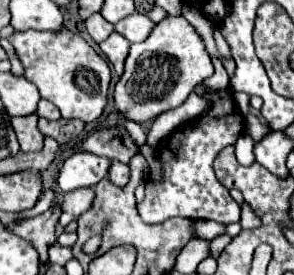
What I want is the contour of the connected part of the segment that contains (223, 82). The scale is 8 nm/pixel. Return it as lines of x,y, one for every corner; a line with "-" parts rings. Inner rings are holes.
211,56
211,60
214,65
214,73
210,79
204,81
204,85
210,87
210,89
224,89
224,87
230,83
228,73
226,73
226,69
224,69
221,59

